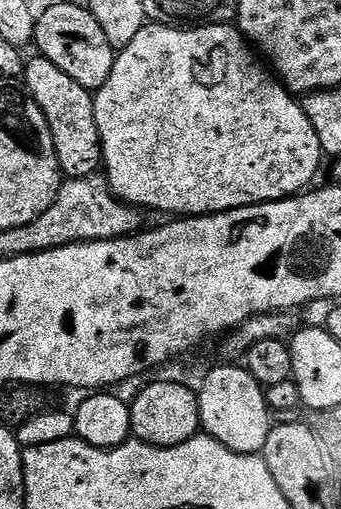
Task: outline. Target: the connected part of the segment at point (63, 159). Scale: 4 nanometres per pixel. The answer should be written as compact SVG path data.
M38 54L26 61L22 83L27 95L37 102L41 114L45 114L45 122L49 122L49 130L53 134L53 146L57 150L57 162L67 180L80 180L96 175L104 167L103 143L97 130L97 114L92 89L81 86L81 82L73 82L61 66L53 66L49 58Z

